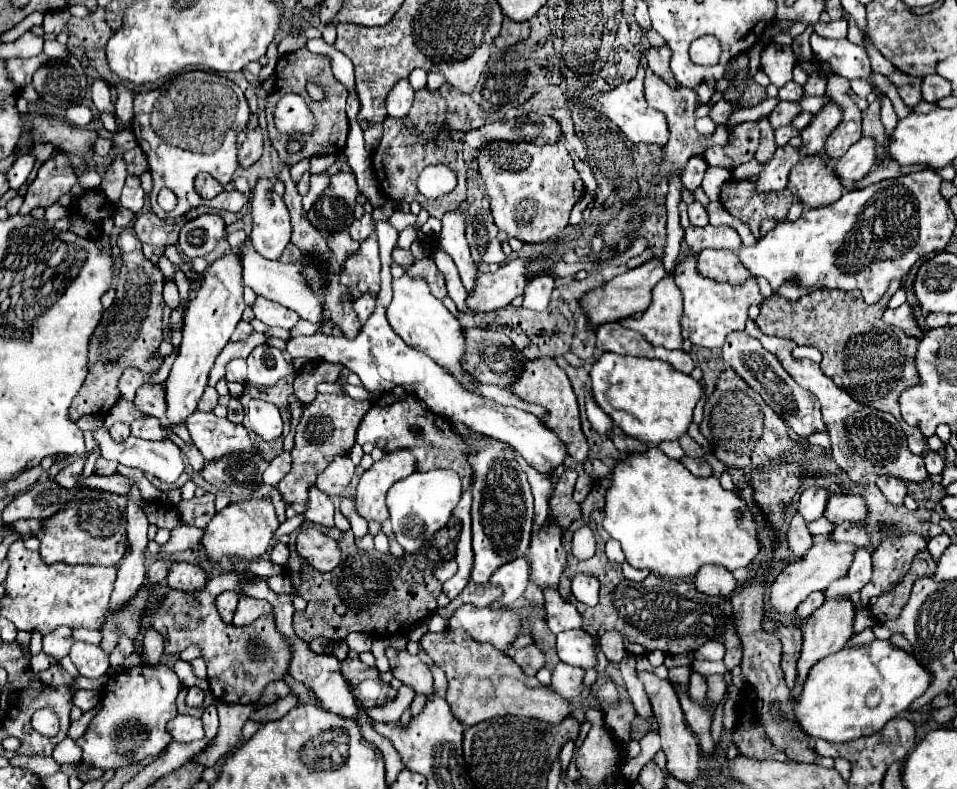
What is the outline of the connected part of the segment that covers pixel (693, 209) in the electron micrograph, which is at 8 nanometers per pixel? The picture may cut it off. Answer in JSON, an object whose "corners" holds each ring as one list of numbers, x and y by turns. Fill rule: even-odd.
{"corners":[[696,200,688,206,688,216,690,216,692,226,706,226,708,224,708,212,706,212,706,208,700,202,696,202]]}

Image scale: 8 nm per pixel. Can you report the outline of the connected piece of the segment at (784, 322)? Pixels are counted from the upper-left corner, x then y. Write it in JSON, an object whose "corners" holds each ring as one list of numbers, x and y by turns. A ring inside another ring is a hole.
{"corners":[[892,280,884,298,868,306,862,300,860,290,814,290,798,300,786,300,780,294,772,294,760,304,760,316,756,318,758,328,766,336,790,338,798,346,814,346,822,352,822,372,826,376,840,376,844,380,844,390,866,406,882,412,890,412,900,422,904,434,908,436,908,446,914,454,922,454,926,446,924,434,908,426,898,410,898,396,916,384,916,364,914,354,918,340,906,336,900,328,890,328,882,322,882,314,888,308,888,300,900,288,900,280]]}

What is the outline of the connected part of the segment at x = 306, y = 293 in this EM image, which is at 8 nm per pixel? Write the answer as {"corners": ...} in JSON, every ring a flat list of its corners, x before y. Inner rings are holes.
{"corners":[[248,242,248,244,242,246,242,264,244,264,244,284,250,286,258,296,270,298,270,300,298,312,300,318,304,318,308,322,314,322,314,324,328,322,328,314,326,314,326,310,320,302,320,296,316,296,306,282,302,262,272,262,272,260,266,260,260,254,256,254,256,250,252,250,252,244]]}

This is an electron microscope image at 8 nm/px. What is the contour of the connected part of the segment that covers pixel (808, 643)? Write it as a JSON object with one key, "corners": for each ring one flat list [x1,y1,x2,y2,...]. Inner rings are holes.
{"corners":[[846,596,842,600,826,600,822,608,818,608,810,618,804,620,802,624,802,632,804,632,804,648,798,660,798,686,804,682,804,678,808,676,808,670,824,656,838,652,842,648,846,648,854,626,854,604,852,600]]}

